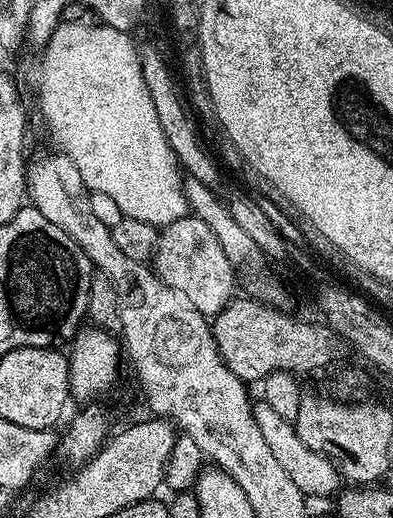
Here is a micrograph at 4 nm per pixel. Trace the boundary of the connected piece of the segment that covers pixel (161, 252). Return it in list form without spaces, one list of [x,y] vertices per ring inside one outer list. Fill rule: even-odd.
[[[193,214],[172,222],[159,235],[152,267],[165,284],[175,288],[193,308],[208,318],[224,311],[236,292],[236,273],[228,262],[228,254],[224,254],[224,246],[220,246],[216,234],[208,230],[208,222]]]

